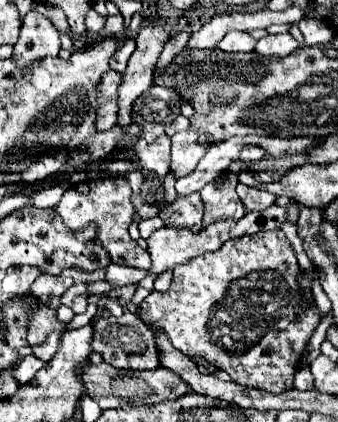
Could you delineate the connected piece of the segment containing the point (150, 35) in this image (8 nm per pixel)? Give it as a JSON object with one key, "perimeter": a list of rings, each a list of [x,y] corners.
{"perimeter":[[[145,26],[135,36],[137,48],[129,58],[127,70],[123,74],[123,82],[119,86],[119,120],[117,124],[127,126],[131,122],[131,106],[133,100],[139,98],[153,86],[153,70],[163,52],[165,44],[173,36],[161,26]]]}

